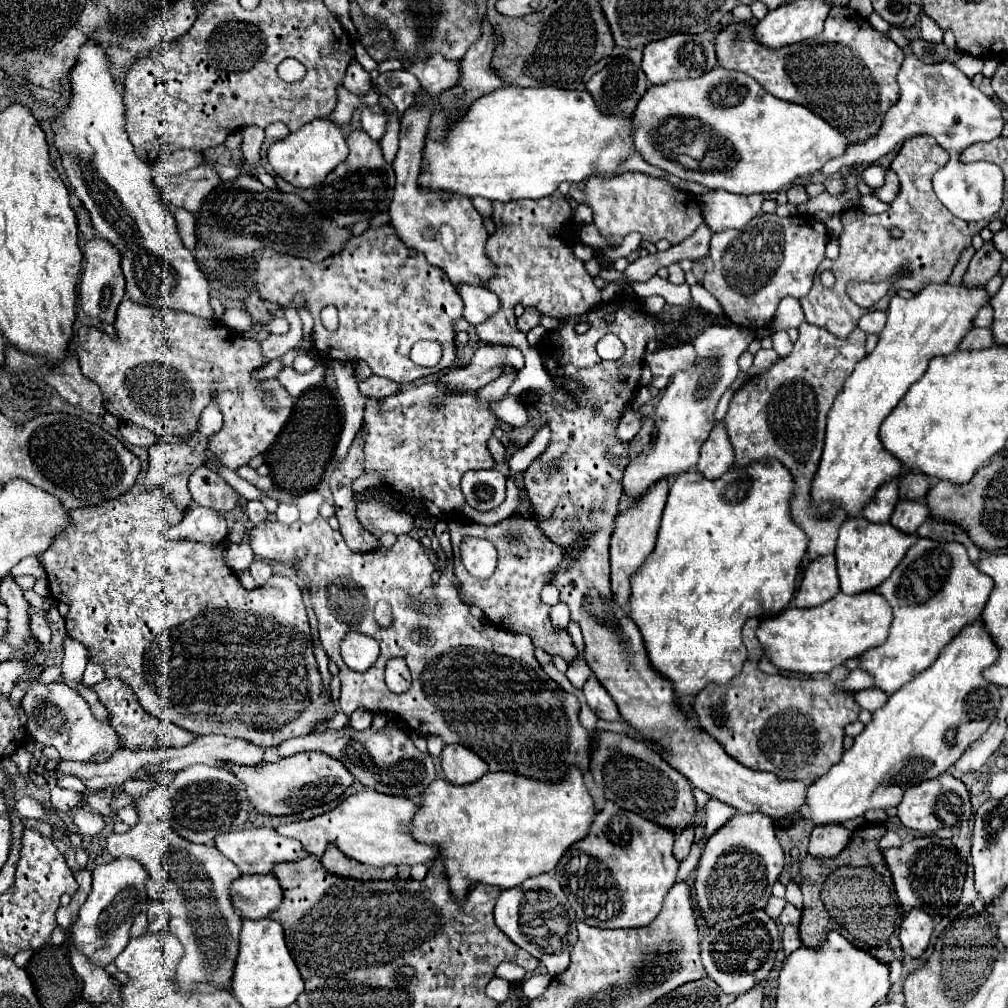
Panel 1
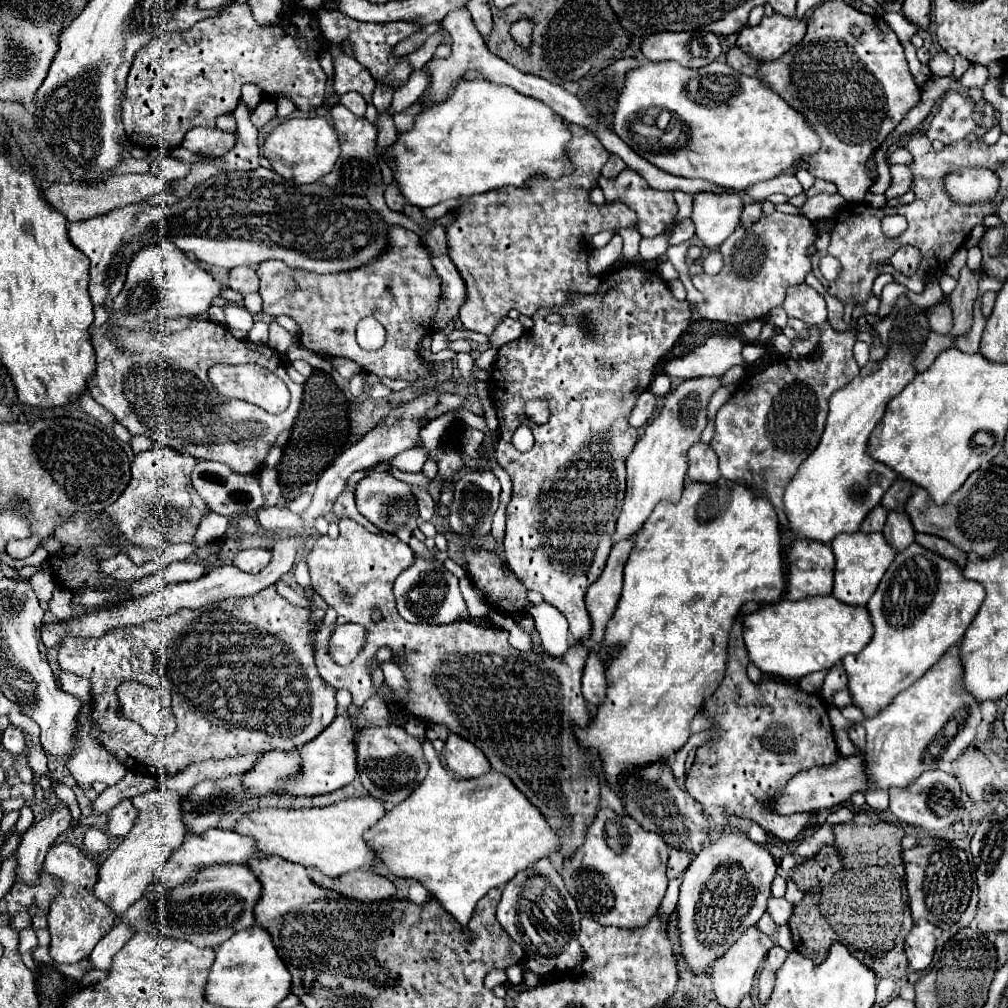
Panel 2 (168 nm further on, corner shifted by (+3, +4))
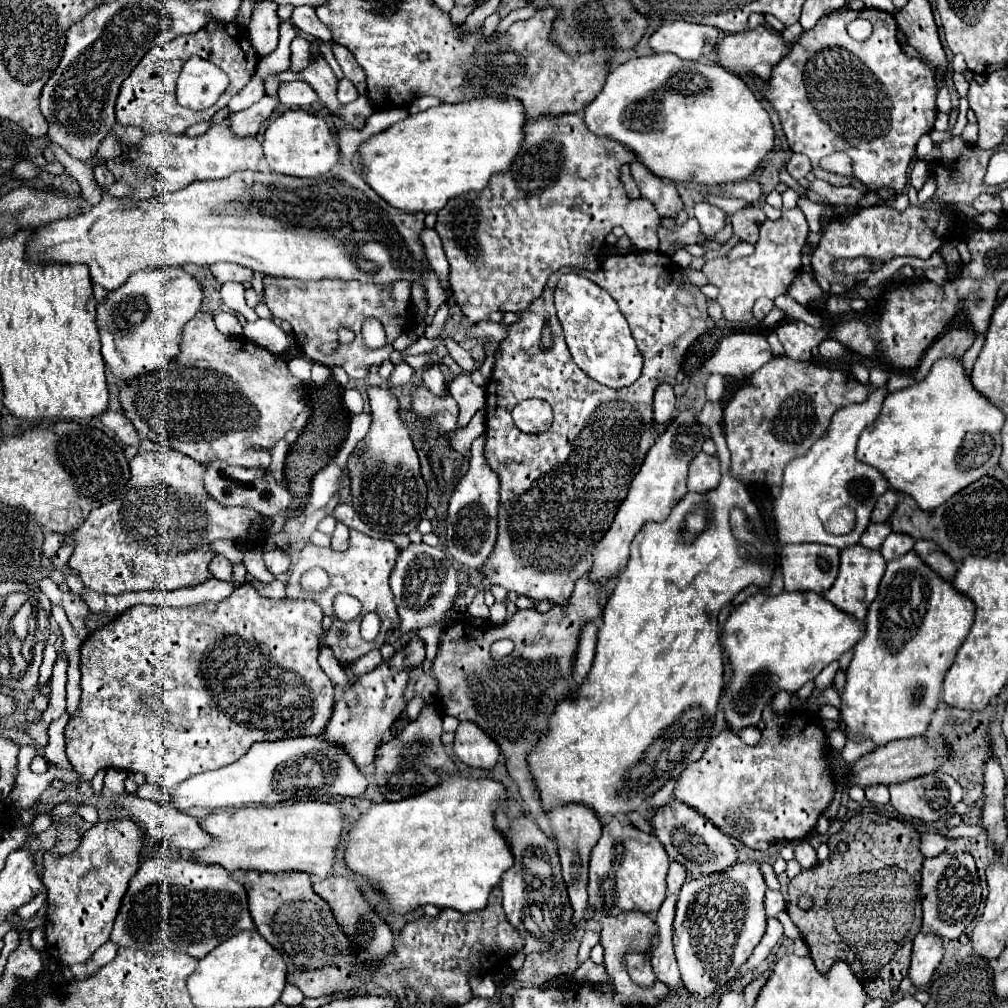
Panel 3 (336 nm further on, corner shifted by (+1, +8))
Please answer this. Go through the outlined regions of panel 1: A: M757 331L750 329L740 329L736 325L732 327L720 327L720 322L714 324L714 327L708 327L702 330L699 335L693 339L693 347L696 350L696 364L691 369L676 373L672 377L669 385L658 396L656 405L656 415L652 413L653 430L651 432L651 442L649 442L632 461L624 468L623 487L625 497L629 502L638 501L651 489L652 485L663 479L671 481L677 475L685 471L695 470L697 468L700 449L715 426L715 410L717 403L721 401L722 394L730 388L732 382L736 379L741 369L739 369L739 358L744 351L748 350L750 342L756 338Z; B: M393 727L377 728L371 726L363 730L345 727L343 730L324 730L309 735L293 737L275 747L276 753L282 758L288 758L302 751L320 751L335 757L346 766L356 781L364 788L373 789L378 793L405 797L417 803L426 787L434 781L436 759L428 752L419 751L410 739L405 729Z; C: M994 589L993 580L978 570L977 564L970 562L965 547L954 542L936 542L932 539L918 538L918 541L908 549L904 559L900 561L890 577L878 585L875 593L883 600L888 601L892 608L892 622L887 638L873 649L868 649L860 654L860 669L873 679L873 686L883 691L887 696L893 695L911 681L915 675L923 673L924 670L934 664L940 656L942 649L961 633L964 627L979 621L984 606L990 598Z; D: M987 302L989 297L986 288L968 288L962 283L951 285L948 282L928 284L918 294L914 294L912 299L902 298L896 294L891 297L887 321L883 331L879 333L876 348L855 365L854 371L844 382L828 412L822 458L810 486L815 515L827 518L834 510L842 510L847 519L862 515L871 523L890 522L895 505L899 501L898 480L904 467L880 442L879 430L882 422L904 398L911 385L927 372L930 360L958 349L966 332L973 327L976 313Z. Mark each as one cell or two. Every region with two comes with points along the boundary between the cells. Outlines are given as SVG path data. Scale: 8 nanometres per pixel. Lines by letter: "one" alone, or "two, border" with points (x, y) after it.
A: one
B: one
C: one
D: two, border (898, 478), (896, 477), (886, 482), (863, 507), (861, 514)

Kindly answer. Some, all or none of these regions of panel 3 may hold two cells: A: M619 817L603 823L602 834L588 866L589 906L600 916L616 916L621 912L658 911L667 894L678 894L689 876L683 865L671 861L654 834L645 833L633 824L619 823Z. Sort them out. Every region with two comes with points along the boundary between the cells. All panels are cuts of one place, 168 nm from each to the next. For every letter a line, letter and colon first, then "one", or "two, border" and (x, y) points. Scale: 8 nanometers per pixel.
A: two, border (671, 861), (665, 877), (667, 893)

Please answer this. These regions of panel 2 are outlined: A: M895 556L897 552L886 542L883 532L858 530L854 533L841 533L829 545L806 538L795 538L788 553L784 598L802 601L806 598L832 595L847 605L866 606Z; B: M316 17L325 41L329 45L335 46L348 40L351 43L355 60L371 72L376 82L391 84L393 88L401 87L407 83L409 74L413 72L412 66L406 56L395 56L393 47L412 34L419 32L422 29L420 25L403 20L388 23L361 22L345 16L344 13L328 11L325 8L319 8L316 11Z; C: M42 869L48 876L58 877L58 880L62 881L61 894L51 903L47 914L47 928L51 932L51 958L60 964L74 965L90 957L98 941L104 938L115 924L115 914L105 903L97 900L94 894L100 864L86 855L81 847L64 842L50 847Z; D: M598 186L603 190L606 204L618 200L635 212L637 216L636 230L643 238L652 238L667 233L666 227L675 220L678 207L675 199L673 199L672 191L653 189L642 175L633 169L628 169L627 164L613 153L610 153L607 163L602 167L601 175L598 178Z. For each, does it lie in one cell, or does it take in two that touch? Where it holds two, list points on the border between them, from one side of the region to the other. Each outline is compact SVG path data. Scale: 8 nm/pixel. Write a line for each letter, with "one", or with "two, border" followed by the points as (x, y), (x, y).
A: two, border (829, 544), (835, 560), (832, 594)
B: one
C: one
D: two, border (626, 168), (623, 168), (612, 177), (601, 174)

